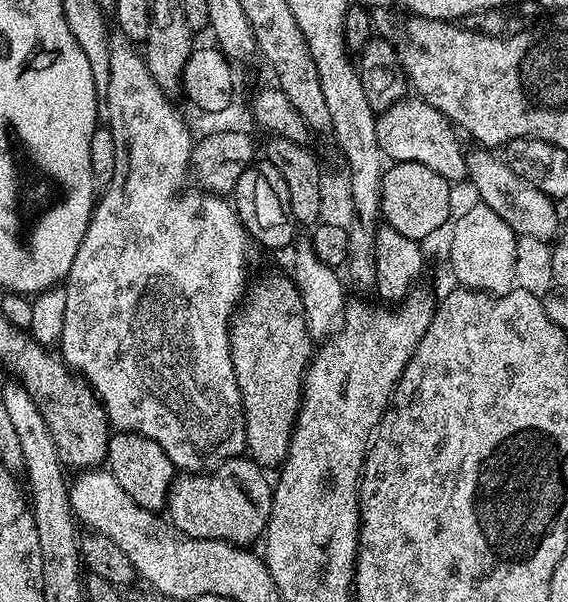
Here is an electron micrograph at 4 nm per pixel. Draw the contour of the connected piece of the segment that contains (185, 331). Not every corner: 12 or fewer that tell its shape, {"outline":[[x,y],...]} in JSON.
{"outline":[[110,35],[60,354],[186,473],[246,451],[246,228]]}

